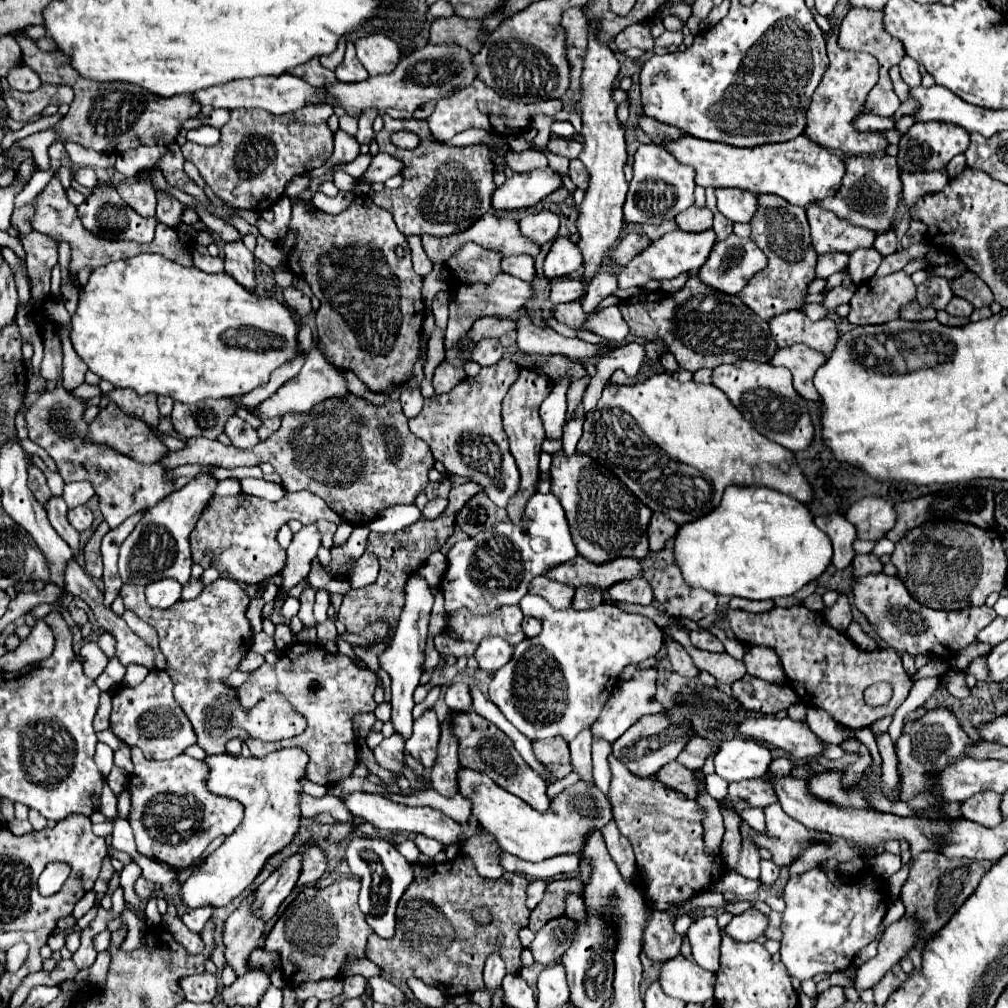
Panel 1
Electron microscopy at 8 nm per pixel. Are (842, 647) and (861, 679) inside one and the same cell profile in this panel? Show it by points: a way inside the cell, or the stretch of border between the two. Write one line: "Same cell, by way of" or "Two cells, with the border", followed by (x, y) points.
Same cell, by way of (851, 663)

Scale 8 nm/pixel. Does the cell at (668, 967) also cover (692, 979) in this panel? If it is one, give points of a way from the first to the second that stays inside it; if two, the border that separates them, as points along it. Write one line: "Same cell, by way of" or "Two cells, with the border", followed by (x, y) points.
Same cell, by way of (681, 971)

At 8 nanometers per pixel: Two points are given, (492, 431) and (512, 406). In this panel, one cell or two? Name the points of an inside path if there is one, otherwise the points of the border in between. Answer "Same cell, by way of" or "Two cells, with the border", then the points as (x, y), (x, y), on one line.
Two cells, with the border (506, 508), (511, 497), (519, 490), (520, 471), (511, 453), (510, 445), (502, 426), (502, 402), (508, 393), (509, 387), (518, 379), (520, 368)

